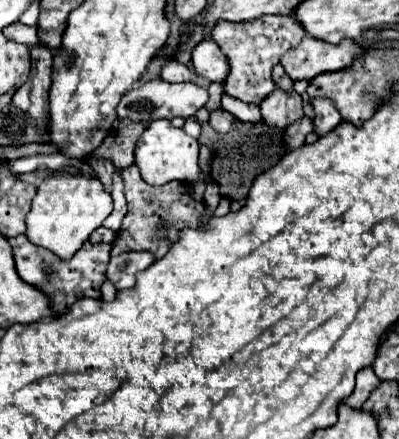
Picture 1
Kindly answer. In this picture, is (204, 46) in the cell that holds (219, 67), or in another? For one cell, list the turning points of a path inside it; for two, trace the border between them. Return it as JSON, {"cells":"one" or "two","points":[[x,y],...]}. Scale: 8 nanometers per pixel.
{"cells":"one","points":[[208,57]]}

